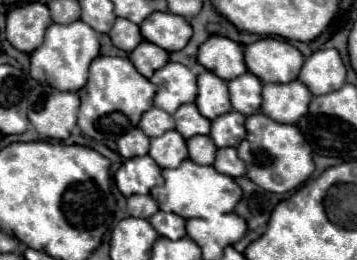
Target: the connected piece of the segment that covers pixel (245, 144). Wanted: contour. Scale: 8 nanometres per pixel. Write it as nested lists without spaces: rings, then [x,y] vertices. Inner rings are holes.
[[[254,113],[246,119],[246,131],[246,139],[238,145],[238,157],[246,163],[246,175],[262,189],[270,193],[288,193],[298,189],[312,175],[314,161],[310,145],[294,125],[282,125],[264,113]]]

